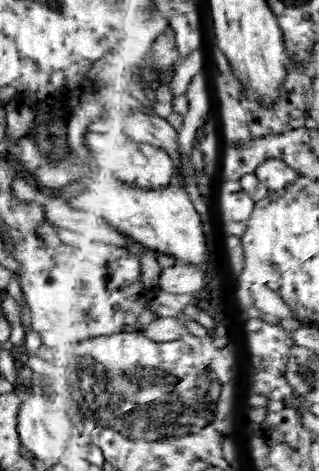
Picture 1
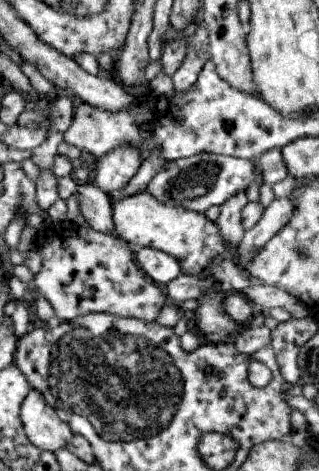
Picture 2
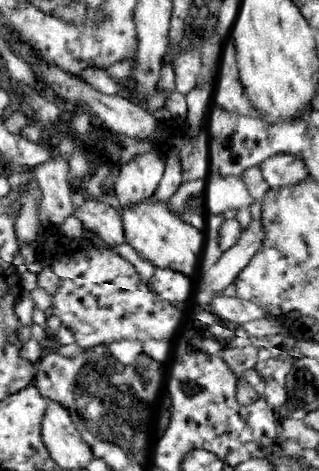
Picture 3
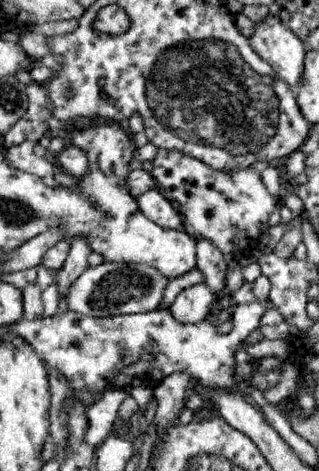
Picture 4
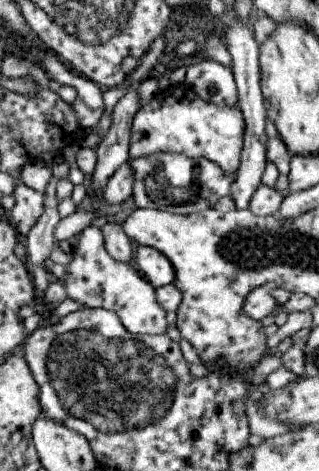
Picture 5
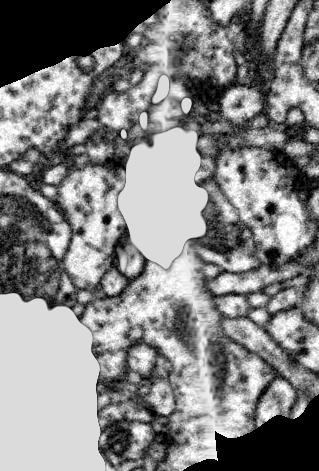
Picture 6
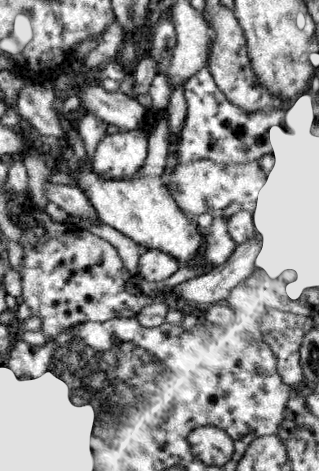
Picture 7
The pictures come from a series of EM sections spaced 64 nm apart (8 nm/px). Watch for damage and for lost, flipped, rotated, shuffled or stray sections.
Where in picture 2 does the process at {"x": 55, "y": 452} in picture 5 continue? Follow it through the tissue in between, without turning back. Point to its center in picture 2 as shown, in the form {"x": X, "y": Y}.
{"x": 45, "y": 428}

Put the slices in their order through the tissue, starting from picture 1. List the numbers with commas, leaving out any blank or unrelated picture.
1, 7, 3, 2, 4, 6, 5

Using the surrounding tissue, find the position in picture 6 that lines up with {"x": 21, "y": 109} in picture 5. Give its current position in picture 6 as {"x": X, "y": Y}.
{"x": 209, "y": 48}

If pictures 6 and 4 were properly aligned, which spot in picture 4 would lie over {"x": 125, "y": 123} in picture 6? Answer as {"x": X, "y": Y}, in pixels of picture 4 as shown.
{"x": 275, "y": 271}

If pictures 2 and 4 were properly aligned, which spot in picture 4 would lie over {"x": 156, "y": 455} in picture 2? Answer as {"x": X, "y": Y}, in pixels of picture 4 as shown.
{"x": 176, "y": 21}

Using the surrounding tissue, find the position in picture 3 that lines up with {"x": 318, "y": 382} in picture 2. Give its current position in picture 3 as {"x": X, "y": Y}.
{"x": 305, "y": 402}

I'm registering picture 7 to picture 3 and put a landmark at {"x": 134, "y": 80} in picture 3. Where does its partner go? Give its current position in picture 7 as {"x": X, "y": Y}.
{"x": 118, "y": 65}

